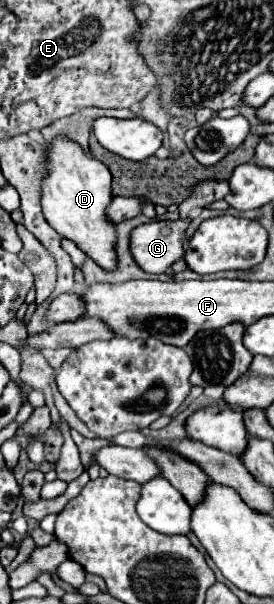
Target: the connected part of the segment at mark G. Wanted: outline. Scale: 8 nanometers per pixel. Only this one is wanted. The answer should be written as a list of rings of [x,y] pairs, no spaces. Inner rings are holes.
[[[190,218],[138,226],[136,232],[132,232],[132,256],[136,256],[140,268],[150,274],[162,274],[180,260],[188,244],[188,224]]]

